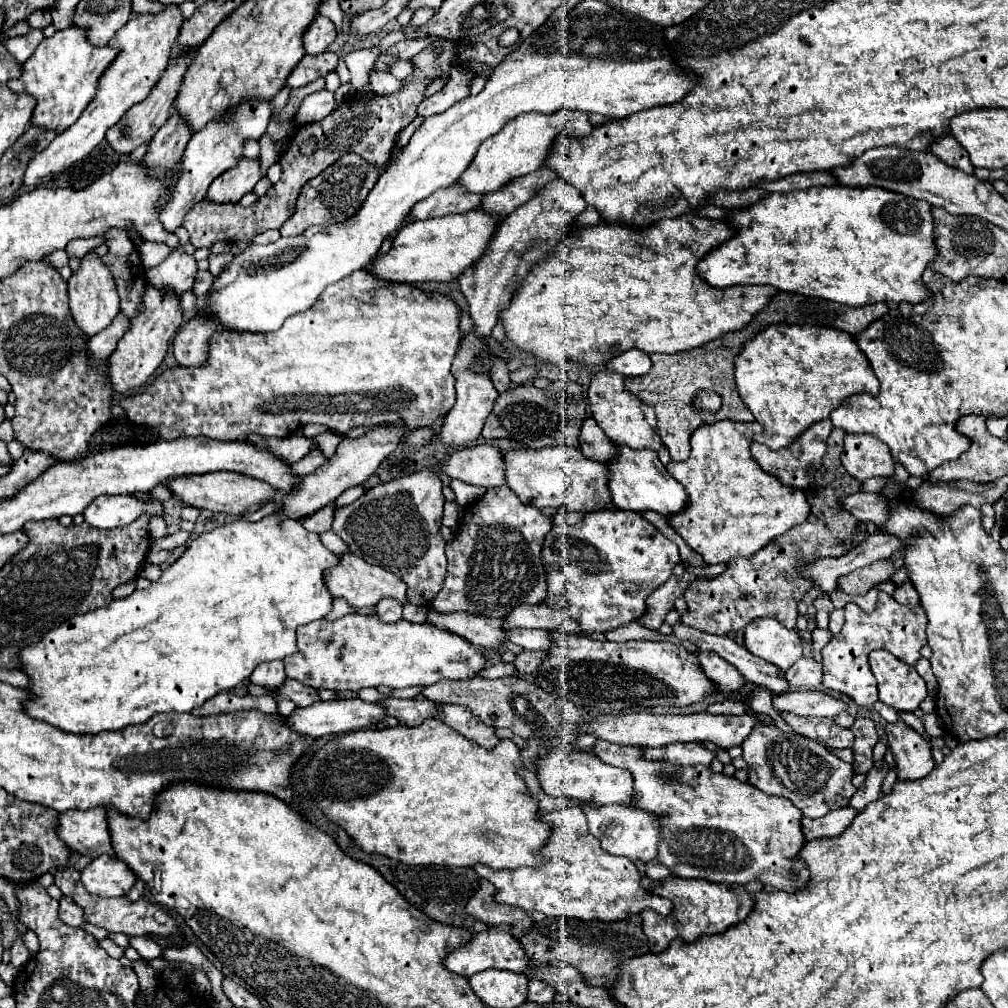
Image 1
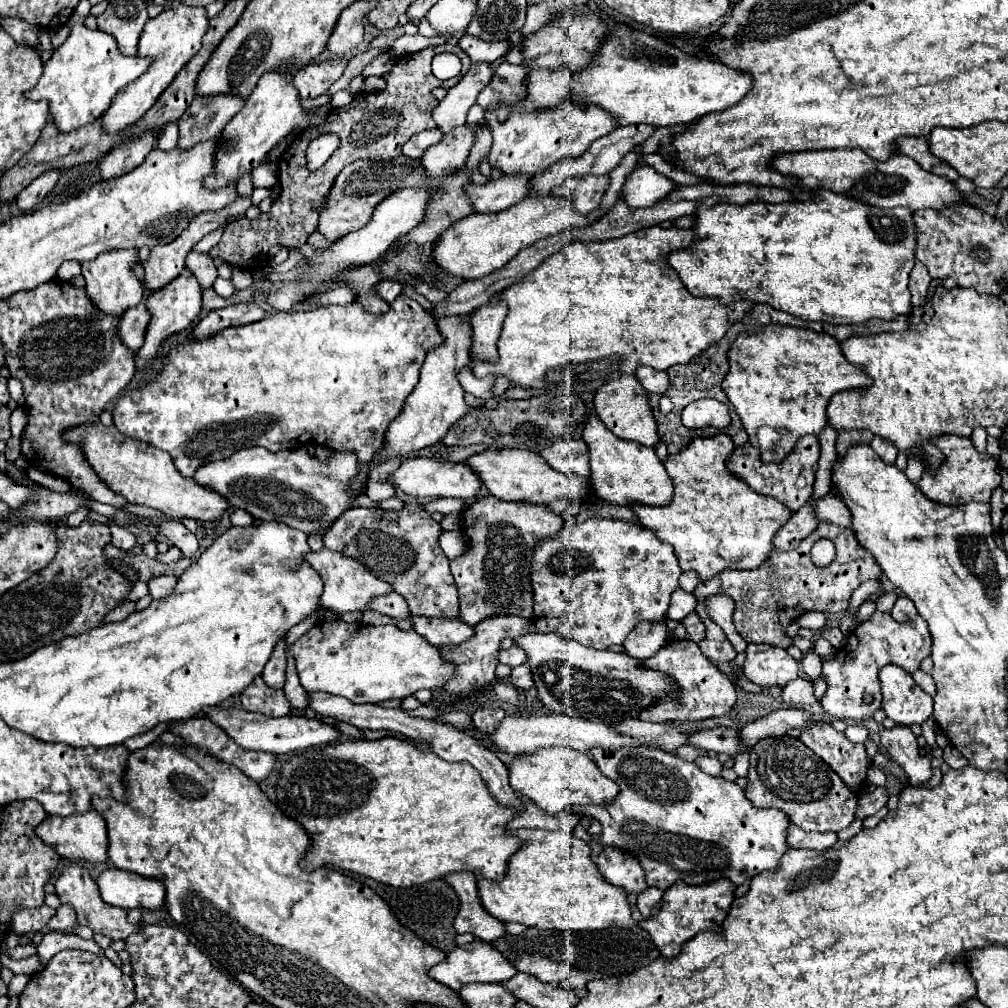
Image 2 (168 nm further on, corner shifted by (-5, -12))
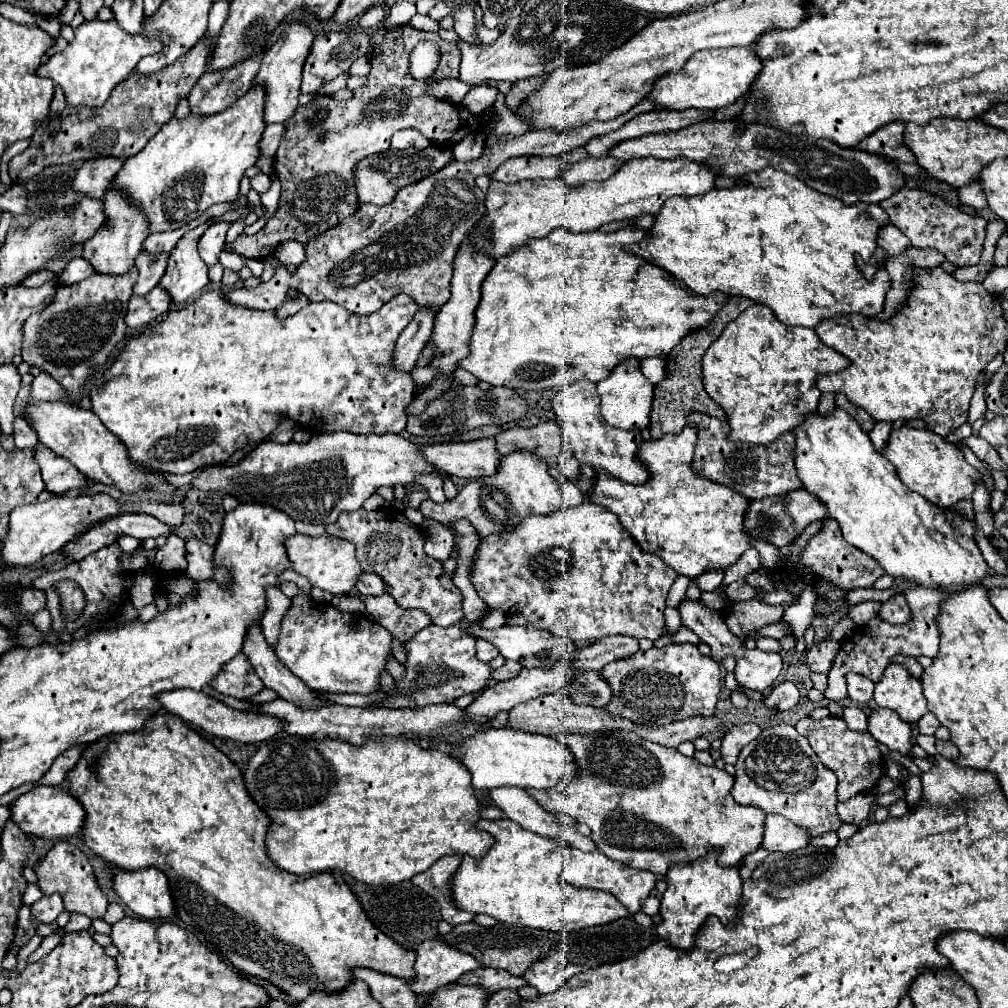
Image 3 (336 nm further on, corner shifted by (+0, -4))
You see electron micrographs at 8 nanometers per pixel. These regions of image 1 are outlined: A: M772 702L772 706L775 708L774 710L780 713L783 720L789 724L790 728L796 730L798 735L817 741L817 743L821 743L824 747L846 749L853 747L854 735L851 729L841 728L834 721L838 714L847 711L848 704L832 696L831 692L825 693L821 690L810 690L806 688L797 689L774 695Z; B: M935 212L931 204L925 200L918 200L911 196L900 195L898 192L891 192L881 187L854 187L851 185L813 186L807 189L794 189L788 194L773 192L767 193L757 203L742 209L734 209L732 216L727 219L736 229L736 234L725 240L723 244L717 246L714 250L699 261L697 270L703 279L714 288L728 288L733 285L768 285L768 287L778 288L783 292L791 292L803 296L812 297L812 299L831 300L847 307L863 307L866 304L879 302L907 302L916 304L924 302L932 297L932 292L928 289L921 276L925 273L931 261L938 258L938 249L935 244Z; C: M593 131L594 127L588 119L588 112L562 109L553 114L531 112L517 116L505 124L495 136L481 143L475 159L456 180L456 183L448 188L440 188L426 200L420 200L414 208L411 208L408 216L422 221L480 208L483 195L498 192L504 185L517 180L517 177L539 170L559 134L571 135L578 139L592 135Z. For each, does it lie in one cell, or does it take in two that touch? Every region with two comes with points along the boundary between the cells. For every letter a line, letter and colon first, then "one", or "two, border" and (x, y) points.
A: two, border (779, 712), (790, 711), (796, 715), (830, 717), (833, 719)
B: one
C: two, border (456, 183), (467, 191), (482, 195)

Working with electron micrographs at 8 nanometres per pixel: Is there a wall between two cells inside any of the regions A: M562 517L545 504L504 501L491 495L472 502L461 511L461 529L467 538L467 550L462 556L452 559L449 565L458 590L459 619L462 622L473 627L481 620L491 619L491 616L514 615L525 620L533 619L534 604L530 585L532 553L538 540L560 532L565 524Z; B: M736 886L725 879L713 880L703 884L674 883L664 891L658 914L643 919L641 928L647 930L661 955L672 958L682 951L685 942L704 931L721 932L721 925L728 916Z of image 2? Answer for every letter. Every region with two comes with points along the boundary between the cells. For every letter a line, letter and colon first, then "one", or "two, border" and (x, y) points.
A: one
B: one

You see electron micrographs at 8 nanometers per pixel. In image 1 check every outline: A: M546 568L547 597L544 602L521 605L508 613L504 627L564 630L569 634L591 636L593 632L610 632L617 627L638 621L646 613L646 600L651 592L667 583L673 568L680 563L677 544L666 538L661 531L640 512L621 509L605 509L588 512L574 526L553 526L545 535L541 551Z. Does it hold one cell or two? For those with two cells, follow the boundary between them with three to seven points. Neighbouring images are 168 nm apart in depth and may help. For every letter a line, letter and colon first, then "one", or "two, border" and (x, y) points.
A: two, border (543, 603), (563, 609), (579, 624), (584, 633)

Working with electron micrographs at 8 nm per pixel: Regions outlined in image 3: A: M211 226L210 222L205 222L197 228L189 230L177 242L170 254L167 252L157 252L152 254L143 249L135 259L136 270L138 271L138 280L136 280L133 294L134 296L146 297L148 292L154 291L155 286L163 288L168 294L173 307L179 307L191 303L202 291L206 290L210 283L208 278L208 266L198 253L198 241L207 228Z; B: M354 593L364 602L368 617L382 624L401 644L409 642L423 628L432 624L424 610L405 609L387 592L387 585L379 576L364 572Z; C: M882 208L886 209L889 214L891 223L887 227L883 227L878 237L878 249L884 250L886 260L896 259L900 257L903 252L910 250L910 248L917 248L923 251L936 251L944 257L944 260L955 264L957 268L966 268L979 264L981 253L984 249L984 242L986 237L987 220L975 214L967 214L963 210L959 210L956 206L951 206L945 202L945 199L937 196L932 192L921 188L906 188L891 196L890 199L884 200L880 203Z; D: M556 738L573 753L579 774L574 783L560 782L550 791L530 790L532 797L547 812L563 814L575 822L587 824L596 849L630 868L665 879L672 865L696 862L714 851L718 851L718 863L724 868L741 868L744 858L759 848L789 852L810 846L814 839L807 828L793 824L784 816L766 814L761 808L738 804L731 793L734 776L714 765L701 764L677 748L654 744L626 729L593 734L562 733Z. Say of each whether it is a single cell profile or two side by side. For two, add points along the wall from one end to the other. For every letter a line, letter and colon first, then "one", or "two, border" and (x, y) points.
A: two, border (170, 254), (166, 263), (166, 269), (158, 285)
B: two, border (388, 593), (373, 595), (359, 596)
C: two, border (891, 223), (906, 237), (912, 246)
D: two, border (767, 814), (764, 819), (762, 846)

